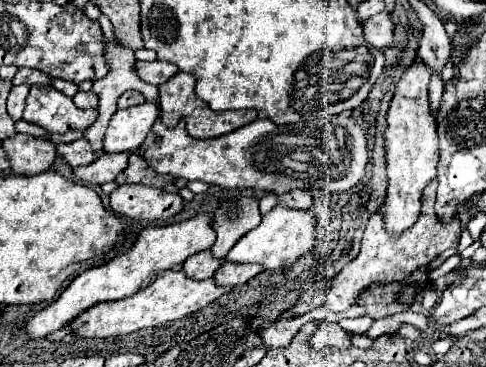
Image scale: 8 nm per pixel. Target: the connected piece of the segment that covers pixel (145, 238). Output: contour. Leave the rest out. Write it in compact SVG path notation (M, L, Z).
M196 215L188 221L166 225L166 227L146 227L128 253L118 255L116 259L112 259L106 265L86 269L60 293L60 297L54 303L50 303L46 309L42 309L34 317L30 317L26 323L28 337L44 339L50 333L66 327L70 321L74 321L74 317L78 317L80 313L84 313L86 309L90 309L96 303L118 301L118 299L138 293L140 289L148 287L160 271L182 265L190 255L210 249L214 245L214 241L216 241L216 237L210 227L210 215Z

